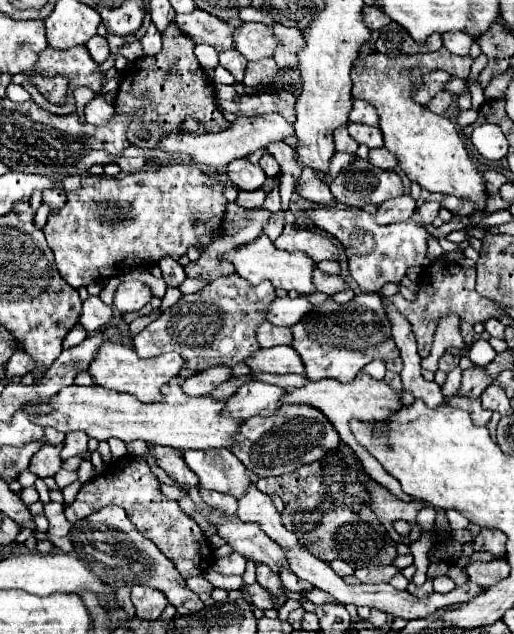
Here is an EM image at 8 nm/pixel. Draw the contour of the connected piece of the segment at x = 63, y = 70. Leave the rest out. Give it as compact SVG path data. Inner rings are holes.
M83 44L69 50L47 46L39 54L38 68L48 78L65 76L67 80L77 80L77 86L87 86L93 92L101 90L103 74L99 72L99 66L93 62L93 58L87 54L87 48Z

